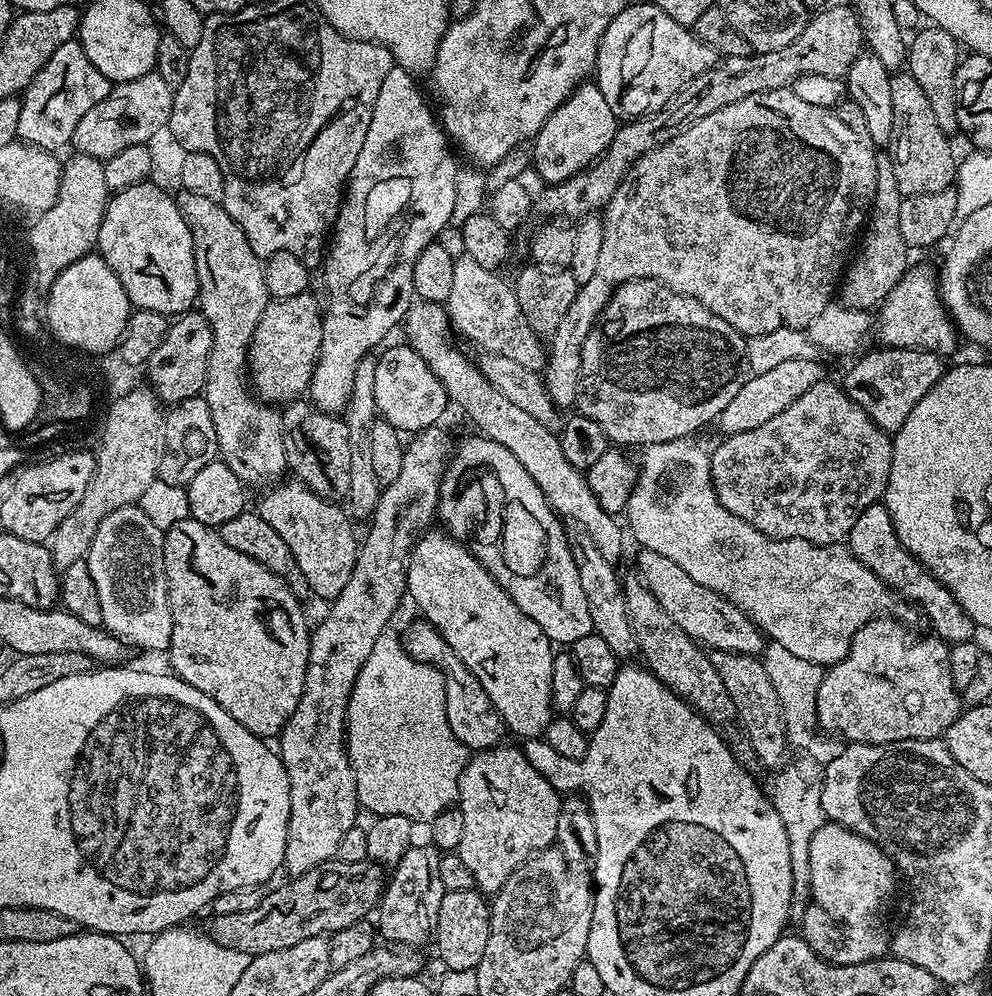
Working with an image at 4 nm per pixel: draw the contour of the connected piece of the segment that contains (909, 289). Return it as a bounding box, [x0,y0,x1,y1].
[874,267,958,358]

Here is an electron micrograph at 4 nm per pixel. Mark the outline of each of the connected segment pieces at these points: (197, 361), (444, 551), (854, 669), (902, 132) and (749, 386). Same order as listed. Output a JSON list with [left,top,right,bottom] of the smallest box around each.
[[146,310,211,406],[407,530,554,738],[816,616,962,744],[890,70,958,197],[718,358,826,436]]

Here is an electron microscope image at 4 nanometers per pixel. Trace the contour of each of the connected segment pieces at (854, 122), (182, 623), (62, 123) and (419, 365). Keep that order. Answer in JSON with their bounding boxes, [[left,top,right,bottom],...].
[[542,88,878,409],[162,518,310,737],[17,38,114,150],[374,342,450,434]]

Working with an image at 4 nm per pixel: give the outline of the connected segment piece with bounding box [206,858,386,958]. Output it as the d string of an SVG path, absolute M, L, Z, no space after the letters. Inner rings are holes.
M333 858L314 866L314 870L306 870L306 874L291 877L287 882L289 884L284 884L273 892L265 891L262 902L258 902L254 910L245 910L238 914L213 915L212 925L206 928L207 935L220 946L238 950L250 958L270 954L270 950L286 950L306 938L331 934L346 926L354 926L354 922L371 917L384 894L386 872L381 865L369 859L362 862L342 862L338 858Z

